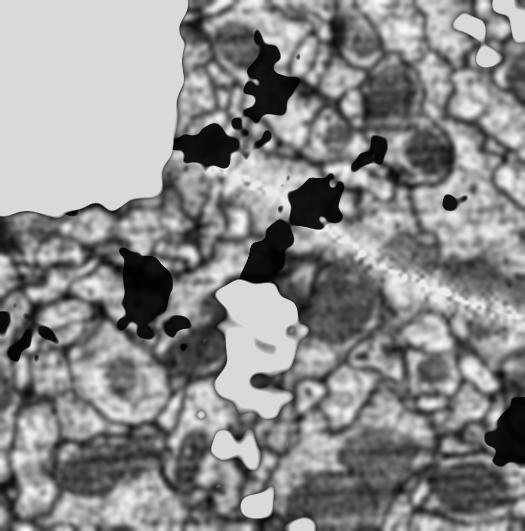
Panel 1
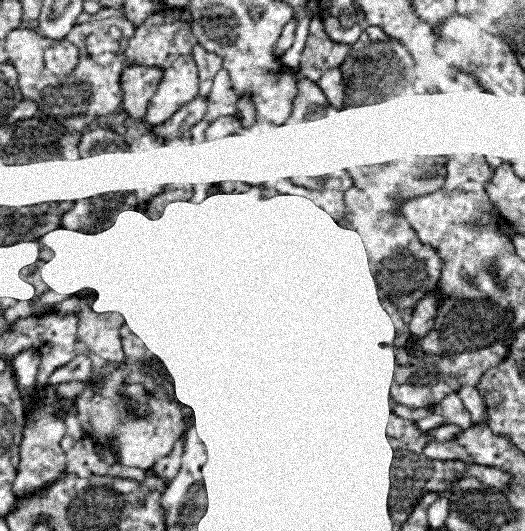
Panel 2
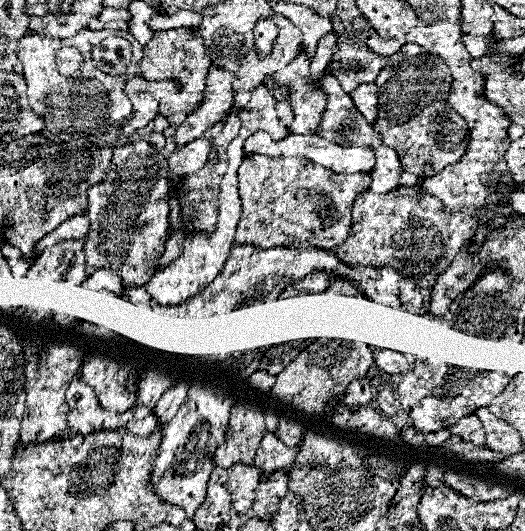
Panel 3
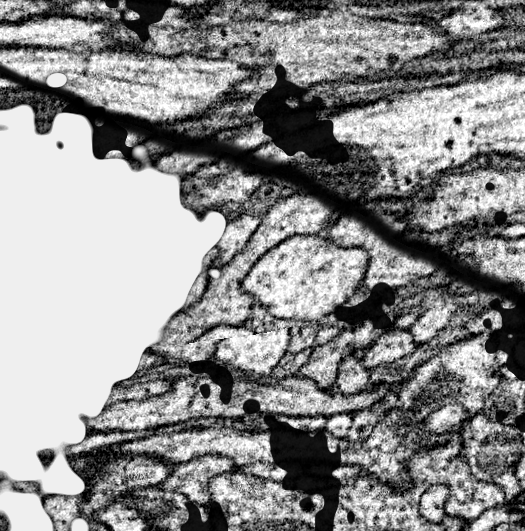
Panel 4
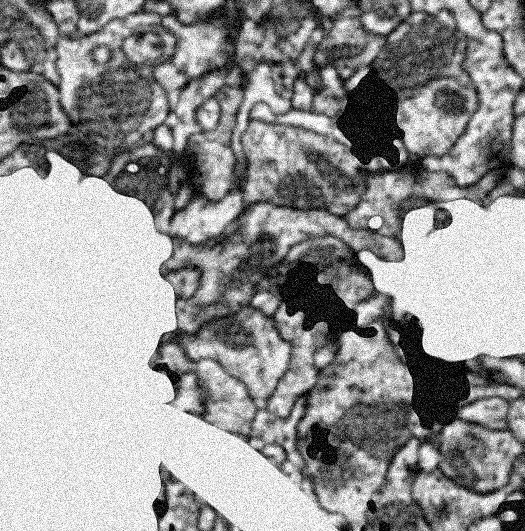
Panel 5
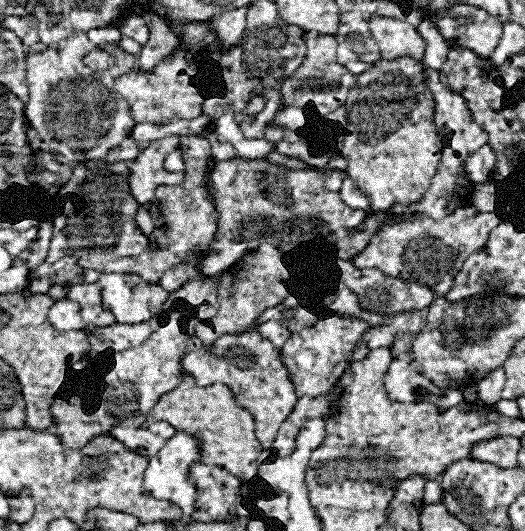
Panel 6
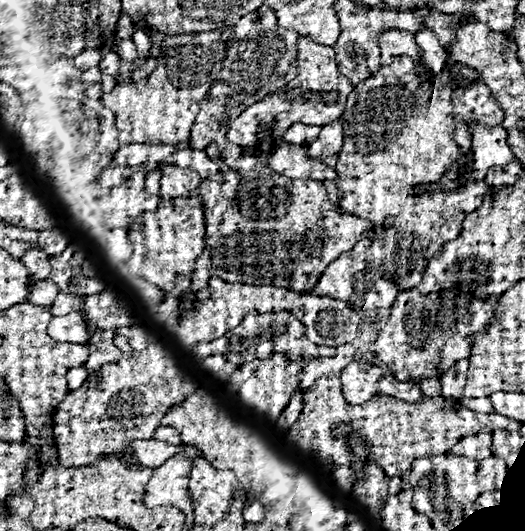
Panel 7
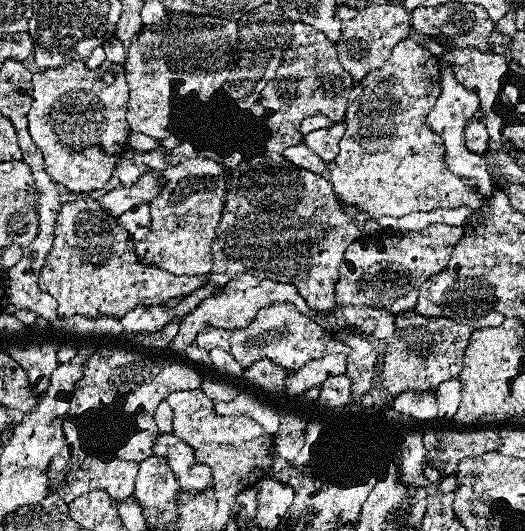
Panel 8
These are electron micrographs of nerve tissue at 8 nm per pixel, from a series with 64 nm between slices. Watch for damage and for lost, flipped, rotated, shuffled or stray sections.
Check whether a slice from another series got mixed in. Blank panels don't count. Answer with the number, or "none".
4

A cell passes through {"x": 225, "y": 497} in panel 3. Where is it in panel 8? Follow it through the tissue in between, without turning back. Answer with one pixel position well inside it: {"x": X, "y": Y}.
{"x": 194, "y": 477}

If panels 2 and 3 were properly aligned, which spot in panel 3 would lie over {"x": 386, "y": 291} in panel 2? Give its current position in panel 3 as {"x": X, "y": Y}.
{"x": 405, "y": 260}

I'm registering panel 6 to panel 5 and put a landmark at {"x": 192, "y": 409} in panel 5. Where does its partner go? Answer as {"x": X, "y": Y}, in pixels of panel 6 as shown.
{"x": 199, "y": 442}

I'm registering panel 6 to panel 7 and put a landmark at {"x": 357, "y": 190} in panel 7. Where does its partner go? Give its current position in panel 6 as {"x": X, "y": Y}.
{"x": 360, "y": 180}

